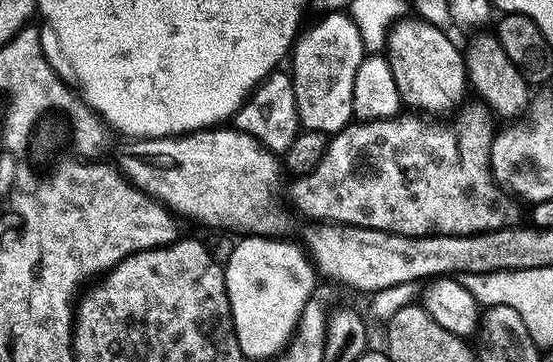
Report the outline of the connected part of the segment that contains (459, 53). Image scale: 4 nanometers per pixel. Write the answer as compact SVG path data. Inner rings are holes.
M417 16L403 19L390 31L388 57L403 107L411 106L414 109L411 111L423 115L446 114L465 100L466 90L468 94L466 59L460 46L458 50L457 44L448 35L445 29L434 27Z

